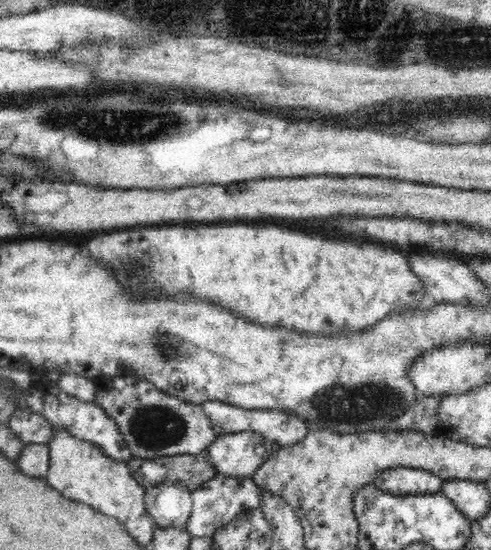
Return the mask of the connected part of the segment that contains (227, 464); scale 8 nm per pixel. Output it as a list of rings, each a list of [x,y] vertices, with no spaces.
[[[247,430],[225,435],[217,433],[207,454],[217,473],[226,477],[253,478],[272,454],[272,443],[259,433]]]

